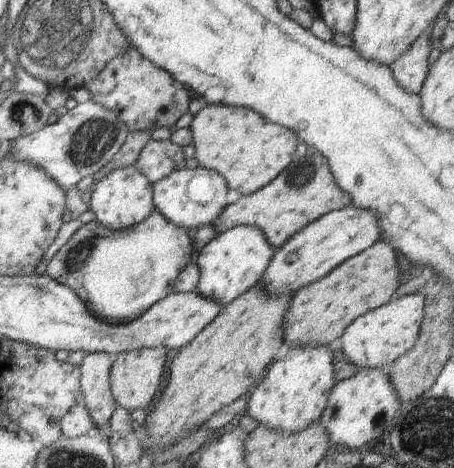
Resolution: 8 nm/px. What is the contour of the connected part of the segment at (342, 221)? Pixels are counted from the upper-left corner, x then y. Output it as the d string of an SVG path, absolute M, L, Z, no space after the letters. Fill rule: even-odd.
M350 204L321 216L304 229L292 235L288 242L279 246L264 270L258 286L262 286L270 296L274 294L293 295L304 286L310 286L321 278L328 276L341 262L360 254L382 239L376 214L372 210L362 210ZM290 253L296 253L296 260L288 263L286 258Z

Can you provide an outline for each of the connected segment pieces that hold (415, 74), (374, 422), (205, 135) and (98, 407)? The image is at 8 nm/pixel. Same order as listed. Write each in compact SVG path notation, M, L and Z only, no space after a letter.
M430 28L424 30L420 38L417 38L392 66L389 66L398 86L412 94L419 94L429 72L427 60L435 44L430 34Z
M377 368L360 369L354 376L335 383L328 394L328 402L318 424L328 434L332 448L360 449L390 428L402 405L392 386L390 371Z
M230 105L204 106L193 116L190 129L199 166L221 174L228 188L242 196L264 188L286 170L296 158L296 146L300 143L294 132L266 122L248 108Z
M89 353L79 365L83 405L95 425L94 431L108 424L118 406L110 386L112 365L110 357L104 353Z

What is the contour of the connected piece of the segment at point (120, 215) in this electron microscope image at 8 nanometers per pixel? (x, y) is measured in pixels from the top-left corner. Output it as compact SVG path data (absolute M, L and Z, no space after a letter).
M135 165L112 170L102 180L94 183L94 190L90 194L90 210L96 220L113 231L132 228L144 222L156 208L153 204L152 183L140 173Z

